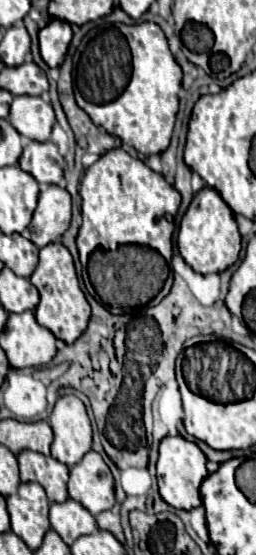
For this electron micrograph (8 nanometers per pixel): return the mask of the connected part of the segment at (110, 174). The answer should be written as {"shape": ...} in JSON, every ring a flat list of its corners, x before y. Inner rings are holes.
{"shape":[[123,148,109,150,91,168,85,170,79,188,83,196,81,214,83,224,77,235,79,259,84,268,89,256,97,248,115,250,123,244,139,244,157,250,167,262,173,254,173,230,175,216,181,204,179,192,165,182,161,174,155,174,143,160,129,156]]}

